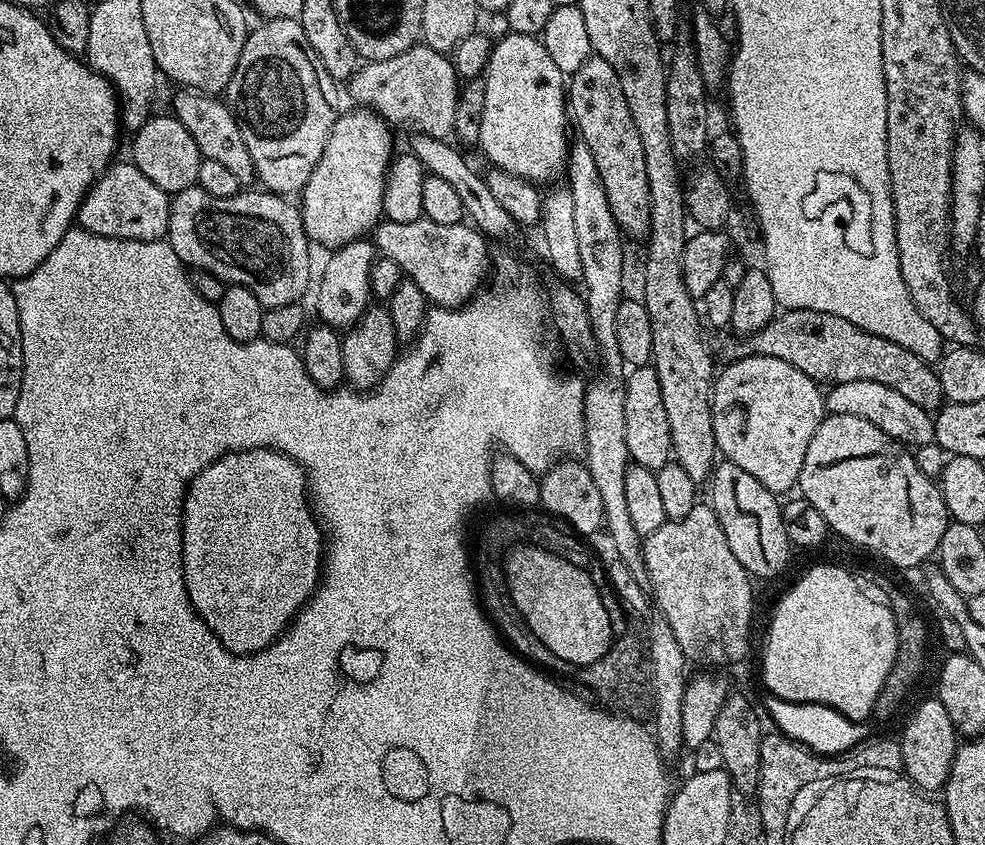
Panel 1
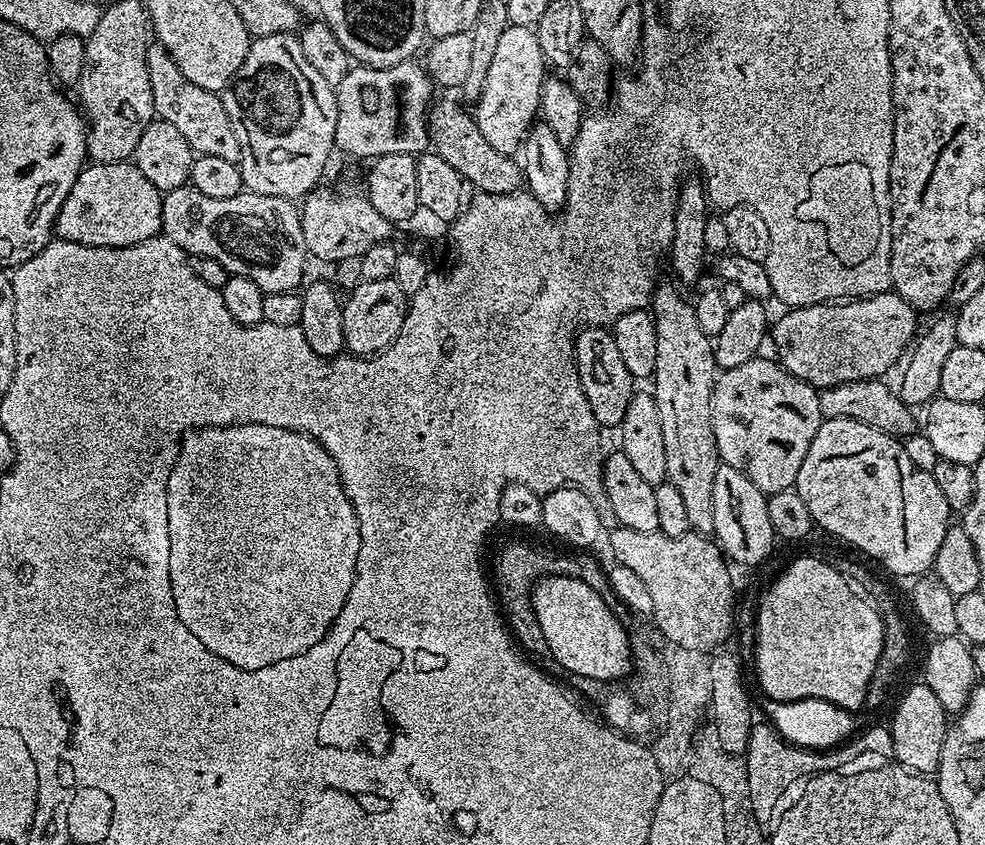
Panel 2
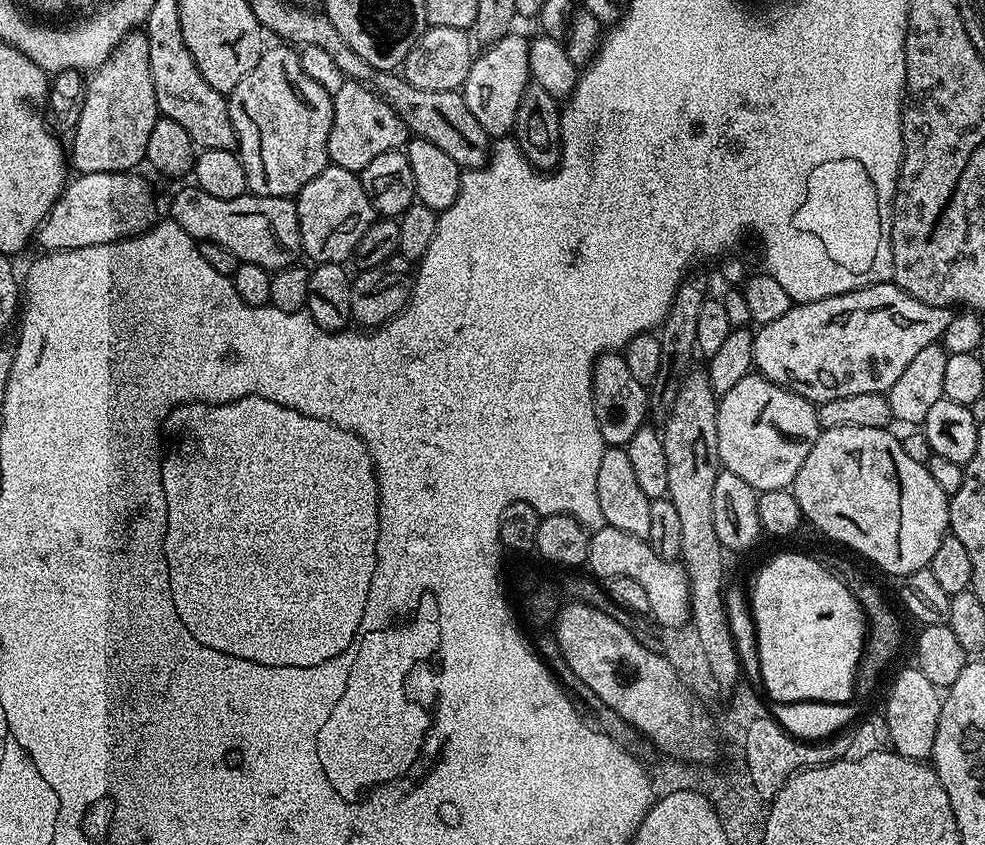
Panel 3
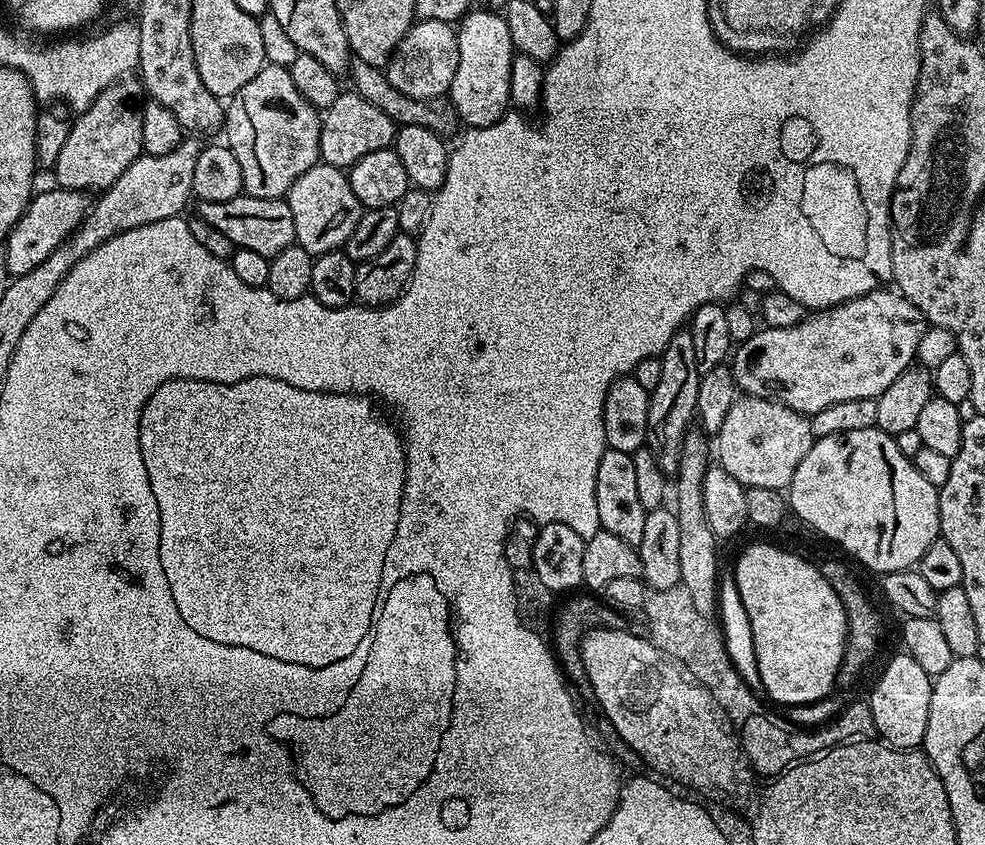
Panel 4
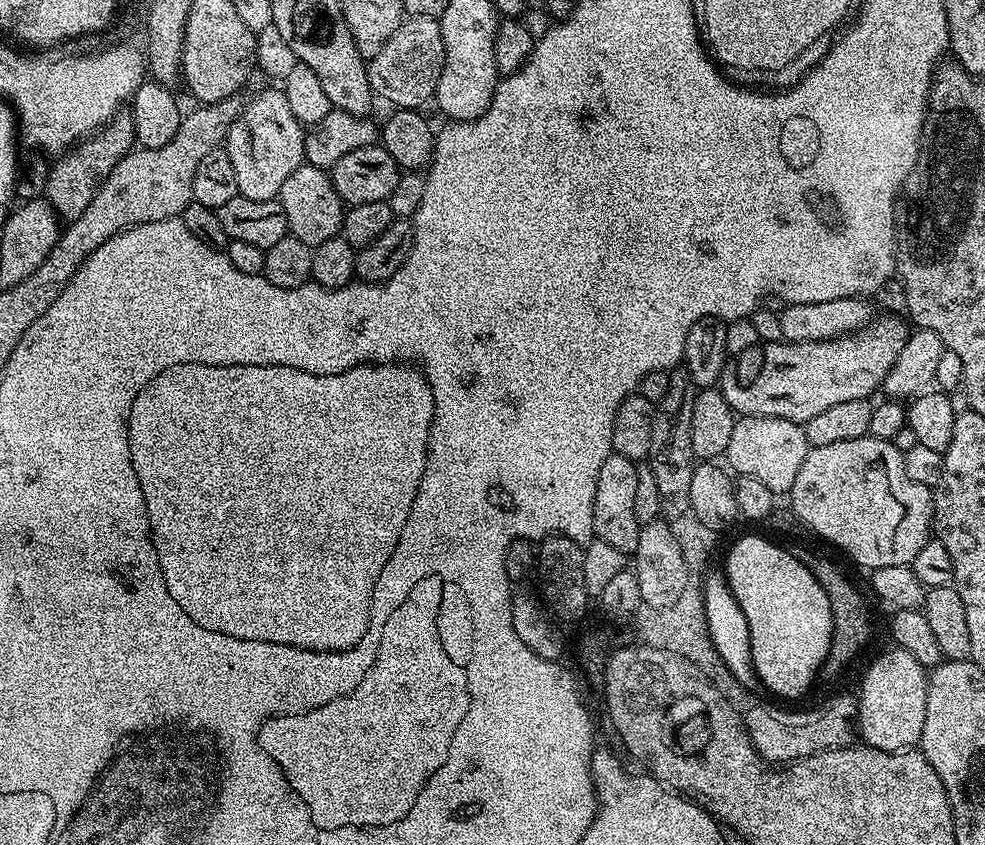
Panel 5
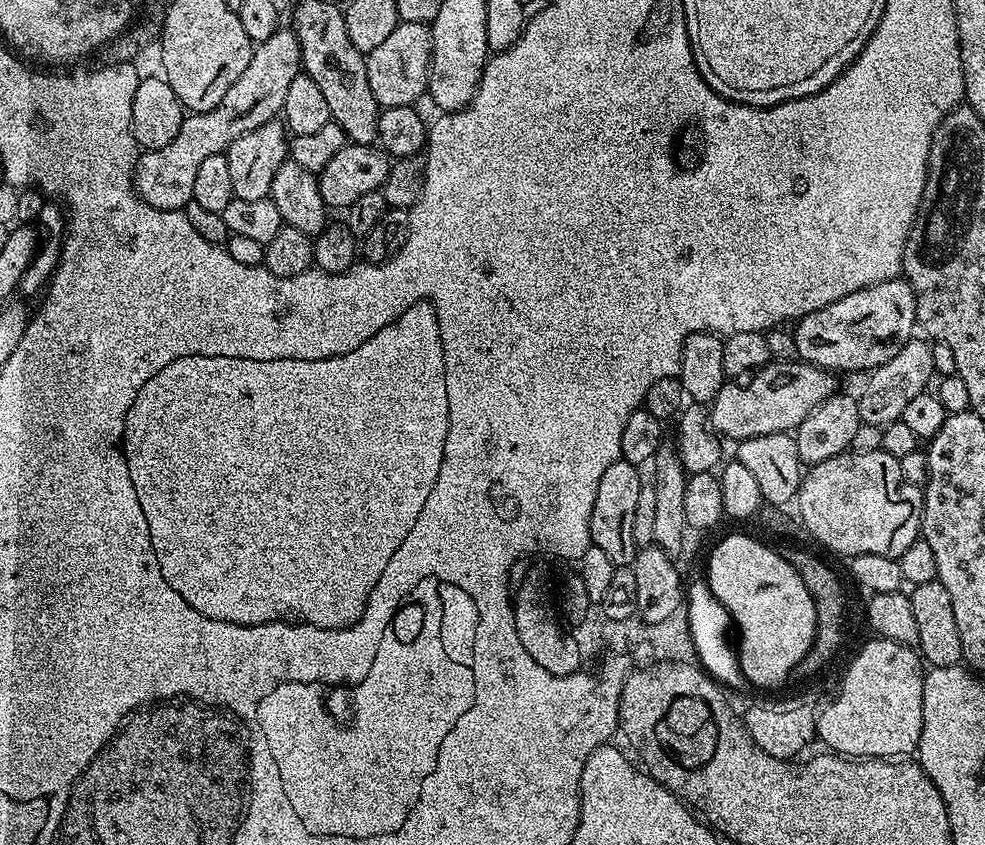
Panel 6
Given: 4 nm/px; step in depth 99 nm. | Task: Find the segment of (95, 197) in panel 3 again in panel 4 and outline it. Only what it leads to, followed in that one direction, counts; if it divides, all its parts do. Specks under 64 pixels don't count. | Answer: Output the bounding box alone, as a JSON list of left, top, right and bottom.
[6,186,90,278]

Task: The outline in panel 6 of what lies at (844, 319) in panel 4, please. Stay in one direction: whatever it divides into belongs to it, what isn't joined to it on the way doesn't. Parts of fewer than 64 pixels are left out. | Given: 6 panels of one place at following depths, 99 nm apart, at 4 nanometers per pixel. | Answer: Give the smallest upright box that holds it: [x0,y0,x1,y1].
[710,359,837,442]

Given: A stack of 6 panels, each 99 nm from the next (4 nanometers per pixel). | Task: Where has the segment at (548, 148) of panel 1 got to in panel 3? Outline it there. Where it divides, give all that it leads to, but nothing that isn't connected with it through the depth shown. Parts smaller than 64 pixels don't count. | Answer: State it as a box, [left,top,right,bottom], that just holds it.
[463,30,529,138]

